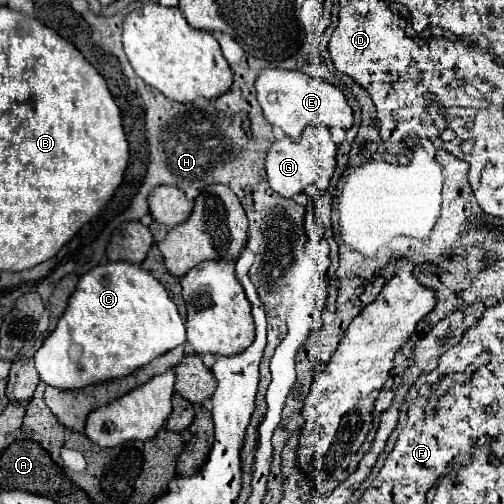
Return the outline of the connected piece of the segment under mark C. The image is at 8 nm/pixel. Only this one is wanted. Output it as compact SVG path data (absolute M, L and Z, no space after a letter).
M100 263L80 277L64 315L34 355L40 379L58 389L86 387L98 381L126 377L156 355L186 341L184 319L178 315L166 287L140 263Z

